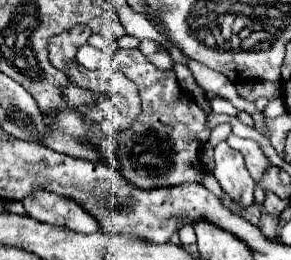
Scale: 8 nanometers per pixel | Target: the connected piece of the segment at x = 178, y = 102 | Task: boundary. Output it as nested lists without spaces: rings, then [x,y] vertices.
[[[116,49],[110,63],[112,69],[122,71],[138,85],[142,99],[142,113],[138,119],[116,135],[118,149],[114,151],[114,161],[120,175],[144,191],[182,183],[202,183],[206,169],[200,161],[200,151],[210,139],[206,113],[186,97],[172,71],[158,71],[138,49]]]

